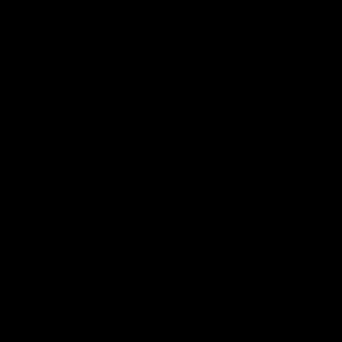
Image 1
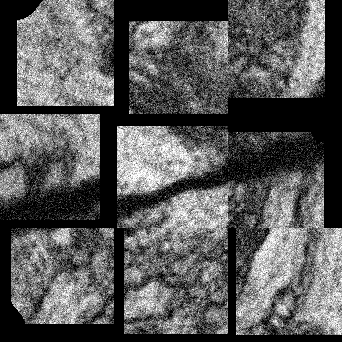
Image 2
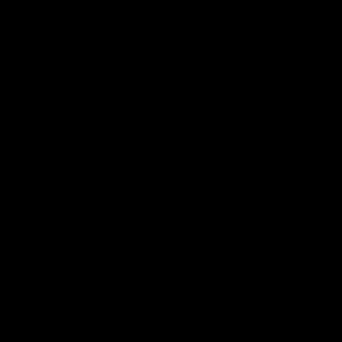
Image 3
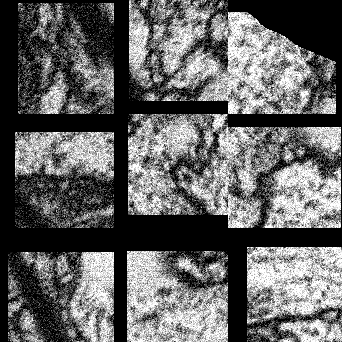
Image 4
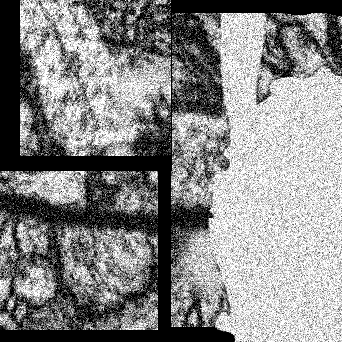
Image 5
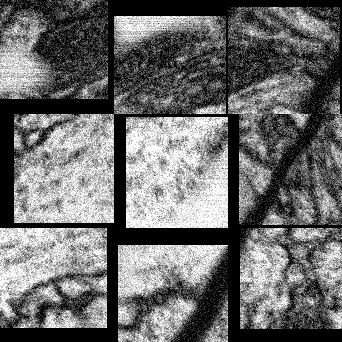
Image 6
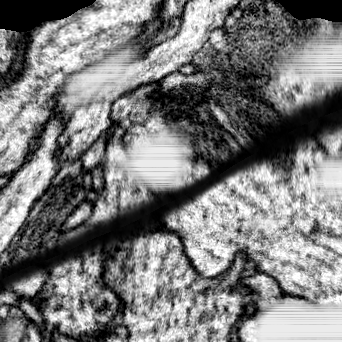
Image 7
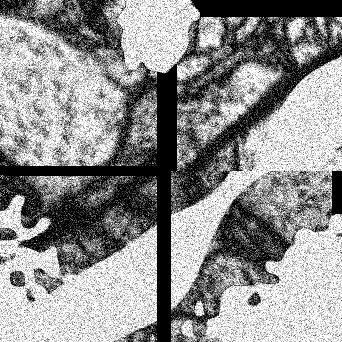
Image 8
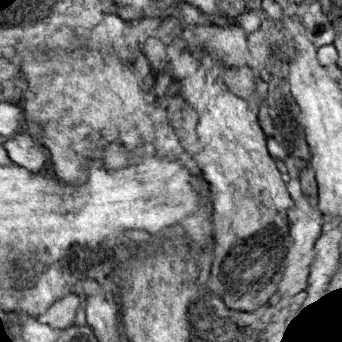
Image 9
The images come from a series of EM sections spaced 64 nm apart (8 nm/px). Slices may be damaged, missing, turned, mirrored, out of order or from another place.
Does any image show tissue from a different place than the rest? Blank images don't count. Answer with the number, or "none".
8

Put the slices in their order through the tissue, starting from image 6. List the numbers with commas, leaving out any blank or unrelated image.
6, 4, 7, 2, 9, 5

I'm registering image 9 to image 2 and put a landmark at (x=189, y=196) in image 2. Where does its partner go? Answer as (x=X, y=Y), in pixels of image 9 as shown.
(x=216, y=148)

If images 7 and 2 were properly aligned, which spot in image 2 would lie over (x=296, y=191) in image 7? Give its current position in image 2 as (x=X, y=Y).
(x=97, y=65)

